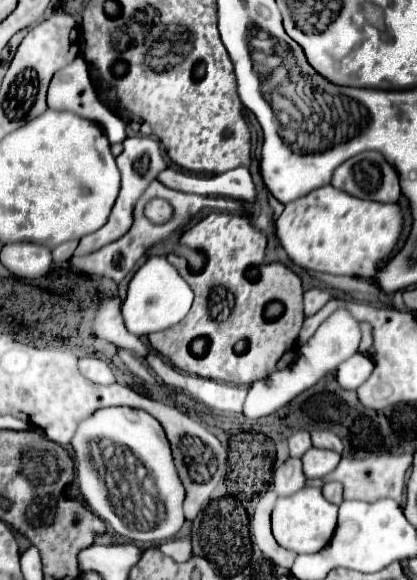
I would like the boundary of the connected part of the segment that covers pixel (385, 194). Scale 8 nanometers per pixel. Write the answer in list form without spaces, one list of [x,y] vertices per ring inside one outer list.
[[[363,152],[349,158],[331,178],[333,188],[375,202],[397,202],[401,196],[401,188],[397,192],[397,182],[395,168],[381,152]]]

